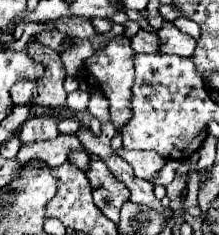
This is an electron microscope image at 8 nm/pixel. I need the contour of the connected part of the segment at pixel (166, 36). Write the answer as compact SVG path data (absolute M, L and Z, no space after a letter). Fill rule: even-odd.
M164 23L162 29L158 31L162 47L160 53L174 53L180 57L192 57L194 49L196 49L196 39L182 33L174 23Z

